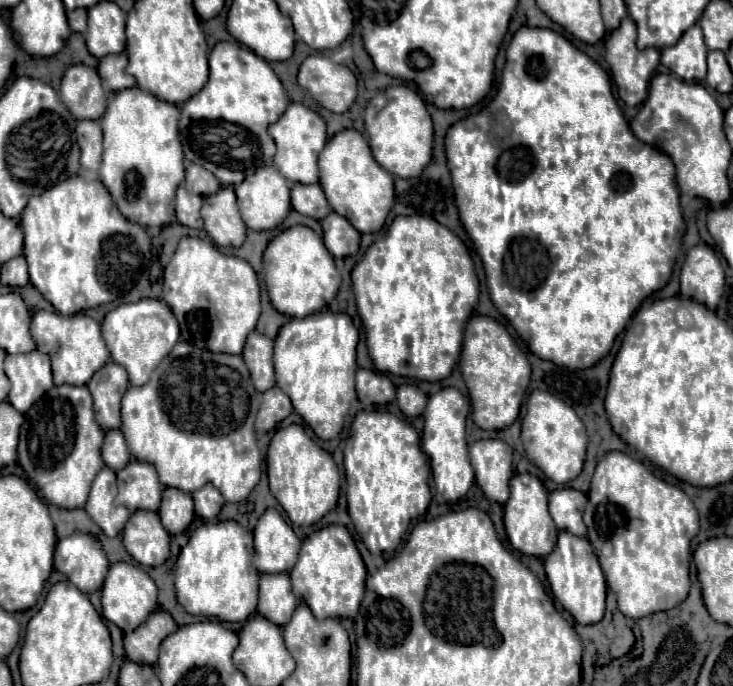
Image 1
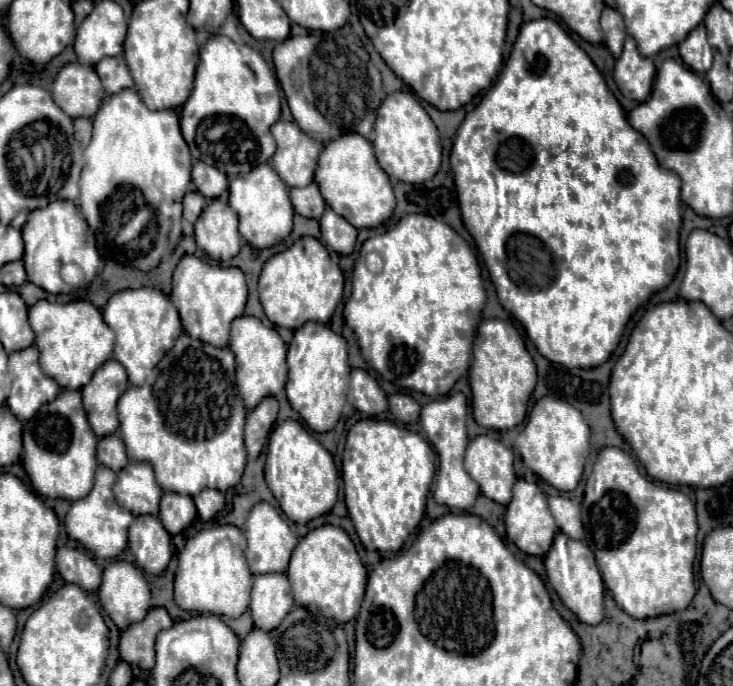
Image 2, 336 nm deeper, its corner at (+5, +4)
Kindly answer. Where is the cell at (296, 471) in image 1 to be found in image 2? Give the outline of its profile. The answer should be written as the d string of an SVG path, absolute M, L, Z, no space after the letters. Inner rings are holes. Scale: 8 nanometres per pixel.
M285 420L283 424L275 426L269 436L265 482L291 522L307 524L309 520L331 512L339 492L337 478L333 456L299 422Z

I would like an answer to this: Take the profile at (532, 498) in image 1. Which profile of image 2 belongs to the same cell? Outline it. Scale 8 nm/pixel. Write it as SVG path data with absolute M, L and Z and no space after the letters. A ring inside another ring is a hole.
M517 480L513 486L513 498L505 512L506 539L515 544L519 550L531 556L545 556L553 544L553 536L561 532L557 520L553 520L547 508L547 496L539 490L537 484L527 480Z

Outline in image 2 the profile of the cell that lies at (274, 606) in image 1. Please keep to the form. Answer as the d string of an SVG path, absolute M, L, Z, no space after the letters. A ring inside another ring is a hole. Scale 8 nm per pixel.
M261 574L253 578L251 616L255 628L275 630L293 608L293 596L285 574Z

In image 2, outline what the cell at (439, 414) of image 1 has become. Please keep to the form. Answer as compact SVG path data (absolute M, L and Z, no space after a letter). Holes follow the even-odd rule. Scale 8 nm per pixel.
M455 392L445 398L431 400L421 410L421 426L429 442L439 454L439 470L437 470L435 488L433 488L435 502L445 504L449 508L459 508L459 510L471 510L479 496L479 484L469 476L469 472L463 466L465 448L469 444L465 424L467 424L467 398L463 392Z

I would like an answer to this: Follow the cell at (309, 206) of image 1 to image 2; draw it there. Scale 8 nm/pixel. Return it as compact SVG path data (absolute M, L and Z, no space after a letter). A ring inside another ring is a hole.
M311 182L309 186L303 186L303 188L293 188L289 194L291 194L291 202L293 202L293 208L297 214L319 220L321 214L325 212L325 200L315 182Z

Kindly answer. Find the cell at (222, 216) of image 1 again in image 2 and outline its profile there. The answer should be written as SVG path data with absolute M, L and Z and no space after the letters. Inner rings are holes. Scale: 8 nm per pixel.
M221 198L211 200L211 204L201 212L195 222L197 246L217 262L227 262L237 256L241 248L241 236L237 232L237 214Z

